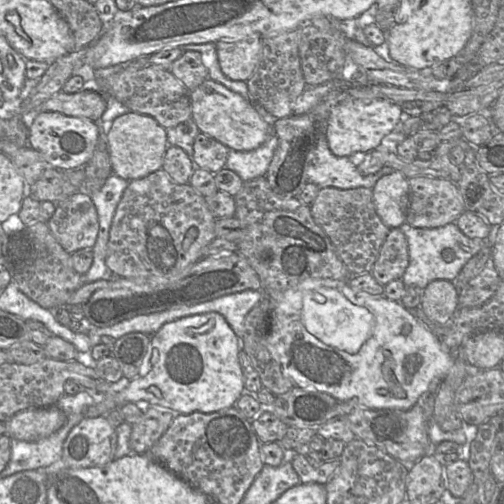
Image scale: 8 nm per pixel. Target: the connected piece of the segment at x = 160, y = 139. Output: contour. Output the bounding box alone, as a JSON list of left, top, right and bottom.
[107,112,168,181]

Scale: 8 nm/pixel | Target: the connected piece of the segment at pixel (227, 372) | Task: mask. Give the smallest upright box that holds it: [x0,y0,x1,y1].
[114,312,243,414]

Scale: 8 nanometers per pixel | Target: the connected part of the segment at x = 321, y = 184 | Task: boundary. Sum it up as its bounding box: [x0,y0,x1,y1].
[308,139,394,189]

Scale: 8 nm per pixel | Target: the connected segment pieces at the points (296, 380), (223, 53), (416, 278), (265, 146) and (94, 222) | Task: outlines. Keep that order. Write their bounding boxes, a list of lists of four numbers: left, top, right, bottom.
[[266,279,454,411],[215,35,263,81],[400,222,491,290],[225,115,278,182],[48,192,99,254]]

